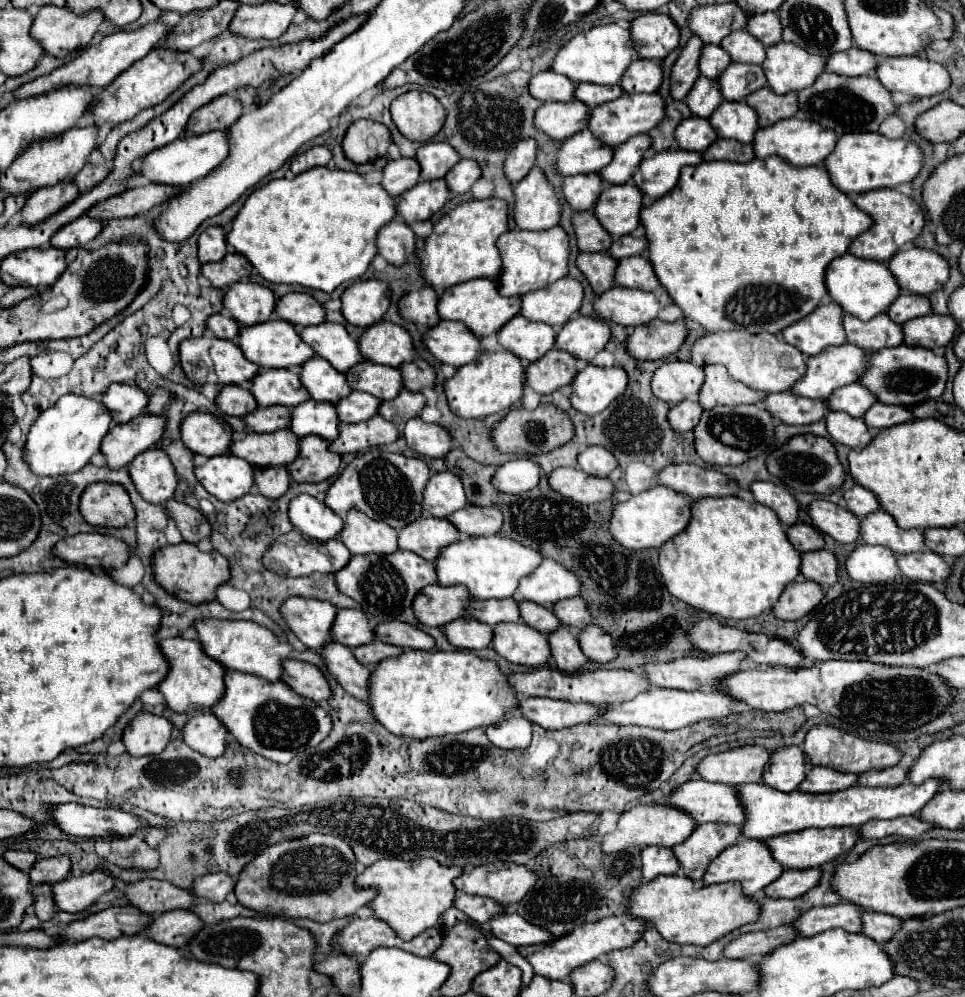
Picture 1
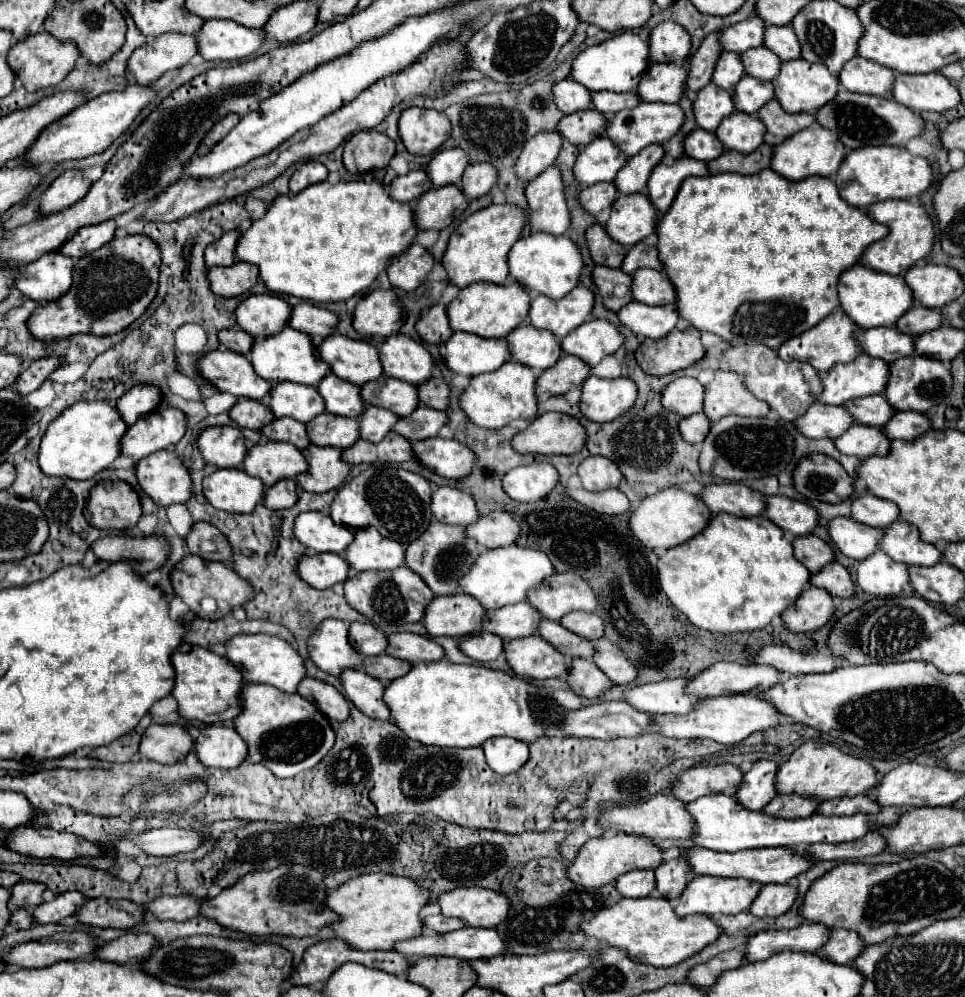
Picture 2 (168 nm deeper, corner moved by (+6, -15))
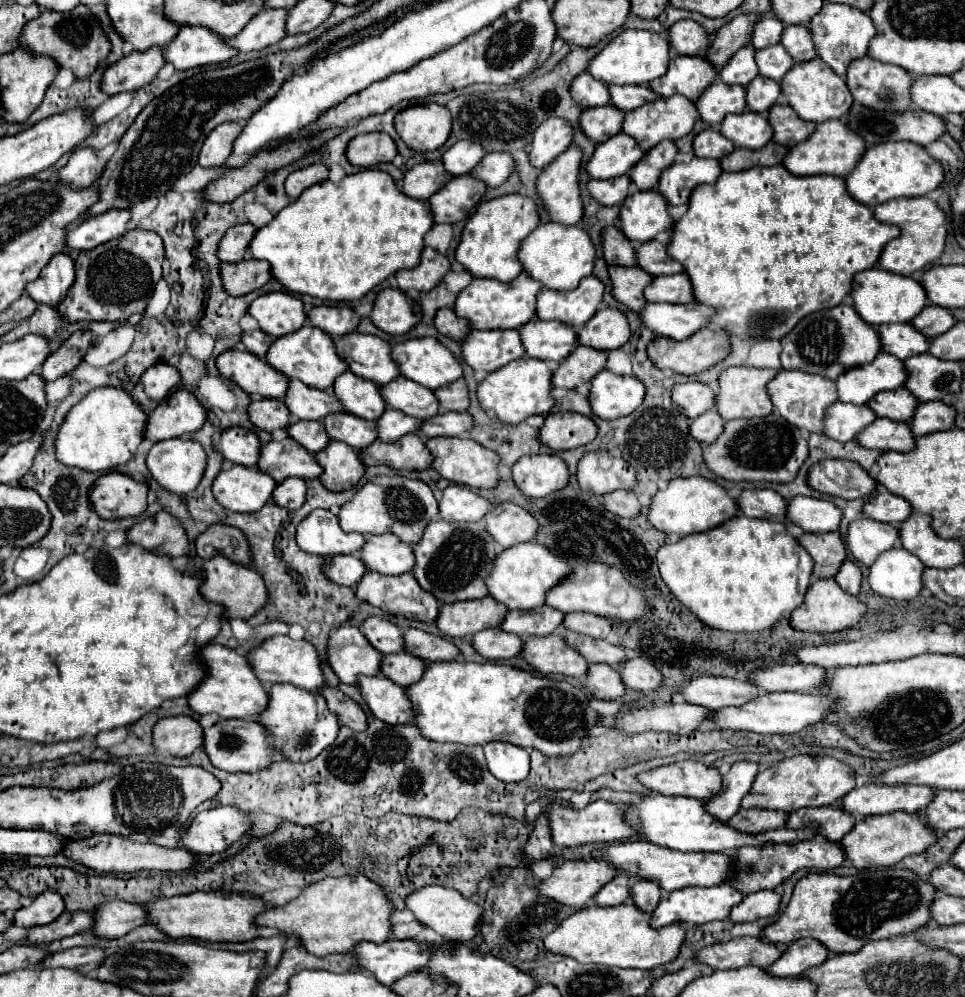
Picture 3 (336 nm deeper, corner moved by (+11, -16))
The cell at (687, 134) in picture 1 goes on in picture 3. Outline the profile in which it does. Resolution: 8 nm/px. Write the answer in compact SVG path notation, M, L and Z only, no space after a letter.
M708 128L694 138L694 154L700 158L724 158L728 152L734 152L734 148L734 142L714 128Z

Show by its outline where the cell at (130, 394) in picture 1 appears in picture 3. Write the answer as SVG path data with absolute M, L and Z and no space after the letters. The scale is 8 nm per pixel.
M156 364L142 374L140 384L132 390L132 396L148 412L152 412L152 408L156 408L156 404L166 400L178 388L180 388L178 368L174 368L170 364Z

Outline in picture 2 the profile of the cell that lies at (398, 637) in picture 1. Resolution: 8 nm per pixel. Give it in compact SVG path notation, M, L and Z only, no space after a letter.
M395 633L387 639L387 653L405 659L411 665L419 661L439 661L443 659L443 649L429 637L415 633Z

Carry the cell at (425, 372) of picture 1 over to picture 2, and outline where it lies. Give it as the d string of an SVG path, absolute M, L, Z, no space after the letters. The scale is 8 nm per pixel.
M431 377L425 383L417 385L417 395L419 403L427 403L427 407L443 411L447 407L447 397L449 397L449 387L443 379Z

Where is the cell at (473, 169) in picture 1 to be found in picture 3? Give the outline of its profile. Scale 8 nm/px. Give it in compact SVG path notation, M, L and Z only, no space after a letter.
M490 152L482 158L482 162L474 168L472 176L486 182L488 188L496 188L508 180L508 176L514 172L514 160L508 156L508 152Z

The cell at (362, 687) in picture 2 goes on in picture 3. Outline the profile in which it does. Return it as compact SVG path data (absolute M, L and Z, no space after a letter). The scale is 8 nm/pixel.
M360 676L360 692L372 714L388 724L412 722L412 702L402 686L386 676Z

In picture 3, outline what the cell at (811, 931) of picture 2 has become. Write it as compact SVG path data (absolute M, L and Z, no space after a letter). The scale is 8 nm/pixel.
M744 936L744 938L734 938L730 942L706 946L694 954L694 960L710 966L712 970L730 970L730 968L736 970L744 966L768 968L778 960L780 954L782 948L764 942L760 938Z

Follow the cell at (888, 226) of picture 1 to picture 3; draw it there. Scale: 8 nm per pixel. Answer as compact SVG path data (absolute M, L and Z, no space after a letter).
M926 196L896 198L896 200L876 206L874 214L880 222L896 224L900 228L900 236L896 240L892 240L890 244L886 244L886 248L880 256L880 260L878 260L880 268L884 268L888 272L910 276L916 270L922 270L922 268L934 264L942 256L944 244L946 244L946 234L948 234L948 218L934 200L930 200Z

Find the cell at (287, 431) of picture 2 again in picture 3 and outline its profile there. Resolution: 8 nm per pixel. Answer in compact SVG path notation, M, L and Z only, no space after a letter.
M294 422L288 426L286 432L312 454L320 452L330 442L322 422Z

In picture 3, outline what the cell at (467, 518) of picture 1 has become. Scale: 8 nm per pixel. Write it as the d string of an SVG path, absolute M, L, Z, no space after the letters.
M512 502L494 506L484 520L488 522L488 532L502 548L512 548L512 544L530 542L538 532L536 518L528 510Z

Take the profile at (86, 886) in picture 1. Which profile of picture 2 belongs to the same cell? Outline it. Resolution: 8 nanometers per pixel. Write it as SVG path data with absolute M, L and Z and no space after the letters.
M67 891L67 893L61 893L57 899L49 901L49 903L41 903L33 911L33 917L41 925L59 923L61 919L75 915L75 911L79 911L85 903L87 903L87 897L81 895L81 891Z

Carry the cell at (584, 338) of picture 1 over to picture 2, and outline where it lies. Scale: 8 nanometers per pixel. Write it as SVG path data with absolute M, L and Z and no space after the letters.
M589 319L585 325L579 325L577 329L573 329L563 341L561 341L561 349L563 353L575 355L579 357L585 365L595 367L603 357L615 353L619 347L623 345L623 335L617 331L617 327L613 327L611 323L603 321L603 319Z

